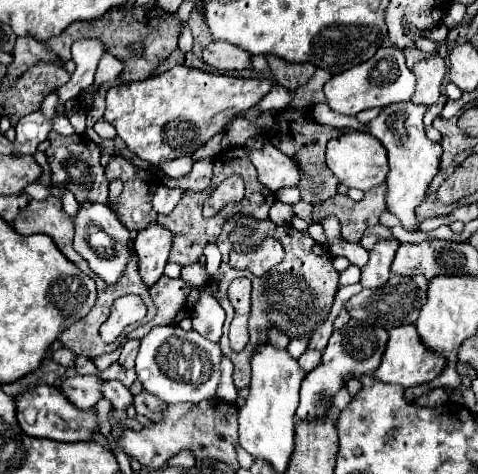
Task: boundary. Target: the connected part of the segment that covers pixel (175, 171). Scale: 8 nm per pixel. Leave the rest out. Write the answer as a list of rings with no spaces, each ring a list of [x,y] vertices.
[[[186,156],[186,158],[176,158],[174,162],[164,162],[160,164],[160,168],[164,170],[164,174],[172,176],[172,178],[182,178],[186,174],[190,174],[190,168],[194,166],[194,160],[192,156]]]

